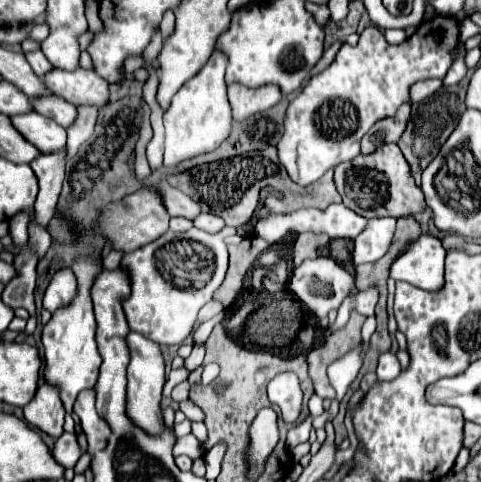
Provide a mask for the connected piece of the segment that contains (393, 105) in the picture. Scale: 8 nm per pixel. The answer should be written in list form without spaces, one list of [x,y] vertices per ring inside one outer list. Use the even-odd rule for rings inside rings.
[[[436,17],[428,23],[422,23],[418,31],[408,37],[402,45],[390,45],[384,39],[384,33],[378,27],[366,27],[360,35],[358,45],[344,43],[336,53],[334,61],[318,75],[314,75],[304,89],[288,103],[284,115],[284,133],[276,143],[278,159],[286,167],[288,177],[298,185],[310,185],[318,181],[328,169],[334,169],[338,163],[350,161],[360,153],[360,139],[366,131],[380,119],[392,117],[396,109],[408,101],[408,89],[412,83],[422,79],[438,77],[442,79],[452,63],[452,49],[458,43],[458,23],[454,17]]]

